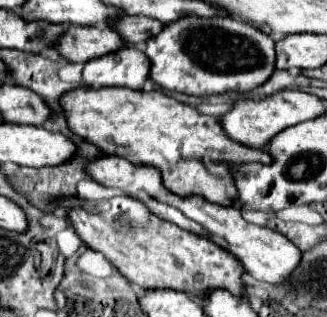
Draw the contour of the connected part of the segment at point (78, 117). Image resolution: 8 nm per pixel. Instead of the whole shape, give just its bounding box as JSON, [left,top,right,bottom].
[59,87,271,205]

